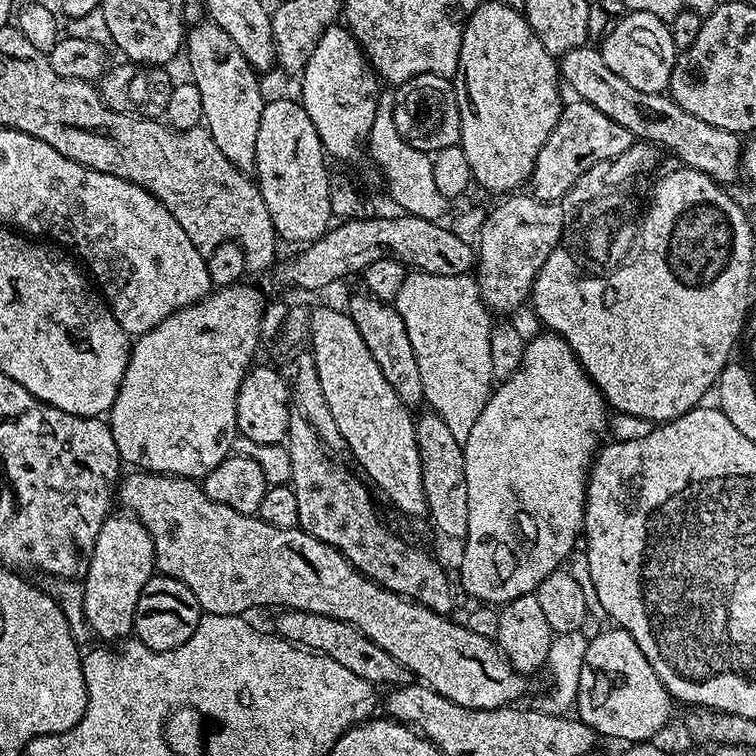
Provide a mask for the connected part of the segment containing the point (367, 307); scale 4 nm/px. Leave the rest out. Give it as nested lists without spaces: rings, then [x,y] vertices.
[[[371,294],[363,295],[349,298],[346,305],[348,317],[354,322],[354,326],[358,326],[362,342],[366,342],[374,362],[378,362],[382,378],[390,382],[390,390],[398,394],[398,398],[408,409],[419,409],[425,403],[422,373],[418,371],[418,358],[414,354],[414,346],[410,346],[410,334],[406,334],[406,322],[402,322],[402,314],[398,314],[398,310],[391,303],[378,300]]]

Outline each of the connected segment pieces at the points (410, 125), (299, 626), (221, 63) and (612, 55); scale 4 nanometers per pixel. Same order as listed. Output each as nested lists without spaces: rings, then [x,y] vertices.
[[[422,74],[395,89],[393,120],[401,137],[415,150],[429,154],[460,142],[460,101],[447,76]]]
[[[289,608],[279,614],[281,616],[276,620],[274,632],[281,640],[288,640],[301,648],[307,648],[310,652],[318,652],[326,658],[334,658],[334,662],[346,666],[346,670],[358,674],[358,678],[366,678],[373,686],[380,686],[380,684],[399,686],[413,683],[412,671],[402,666],[402,662],[398,662],[394,654],[386,654],[386,650],[382,650],[378,642],[366,638],[366,634],[362,634],[362,630],[355,628],[353,624],[322,614],[303,612],[297,608]]]
[[[196,22],[187,29],[186,32],[186,56],[188,52],[188,68],[192,71],[190,76],[191,83],[198,86],[198,94],[202,94],[202,124],[208,129],[208,132],[214,138],[214,142],[218,145],[218,150],[222,150],[222,154],[226,154],[226,158],[230,158],[230,162],[234,162],[234,166],[238,166],[242,171],[251,173],[256,166],[256,143],[258,142],[258,122],[262,122],[262,110],[266,103],[266,95],[260,89],[261,77],[256,69],[250,66],[250,62],[242,54],[242,50],[238,50],[238,46],[234,43],[234,38],[230,38],[230,34],[226,34],[226,30],[222,30],[222,26],[211,22]]]
[[[629,12],[622,23],[598,46],[602,62],[618,74],[618,78],[630,82],[638,90],[663,93],[668,87],[676,65],[678,49],[674,46],[671,27],[654,14]]]

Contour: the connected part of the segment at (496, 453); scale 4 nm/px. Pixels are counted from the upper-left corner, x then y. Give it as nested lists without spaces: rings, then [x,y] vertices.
[[[547,330],[541,331],[541,336],[536,336],[527,341],[524,345],[524,353],[522,354],[522,362],[518,366],[516,373],[508,380],[499,381],[495,385],[491,398],[486,402],[486,406],[482,410],[482,414],[478,414],[478,422],[474,422],[473,429],[470,430],[470,438],[466,438],[464,446],[464,461],[466,462],[466,498],[470,506],[470,518],[468,519],[468,535],[463,537],[464,557],[460,560],[460,580],[464,583],[464,588],[476,600],[485,600],[488,604],[496,604],[495,606],[503,606],[509,604],[514,598],[522,598],[523,596],[531,596],[535,593],[536,587],[542,582],[542,578],[546,578],[550,573],[557,571],[571,557],[574,549],[577,547],[576,539],[581,539],[582,529],[584,526],[584,499],[588,493],[588,474],[592,467],[592,461],[601,447],[602,441],[605,439],[606,433],[609,431],[610,409],[608,401],[604,399],[604,395],[598,390],[598,386],[586,374],[586,370],[578,362],[578,358],[574,354],[574,350],[570,350],[570,346],[562,339],[561,336]]]

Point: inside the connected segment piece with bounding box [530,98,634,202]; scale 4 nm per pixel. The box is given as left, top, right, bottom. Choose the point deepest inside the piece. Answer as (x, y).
(583, 136)

